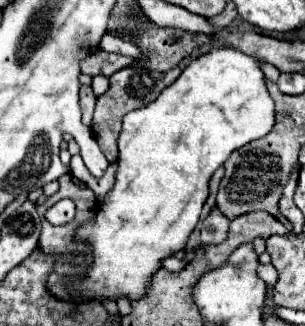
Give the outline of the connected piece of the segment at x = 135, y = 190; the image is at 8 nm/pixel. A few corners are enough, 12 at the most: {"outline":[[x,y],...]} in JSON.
{"outline":[[218,46],[124,116],[74,292],[144,294],[210,176],[274,126],[262,60]]}

